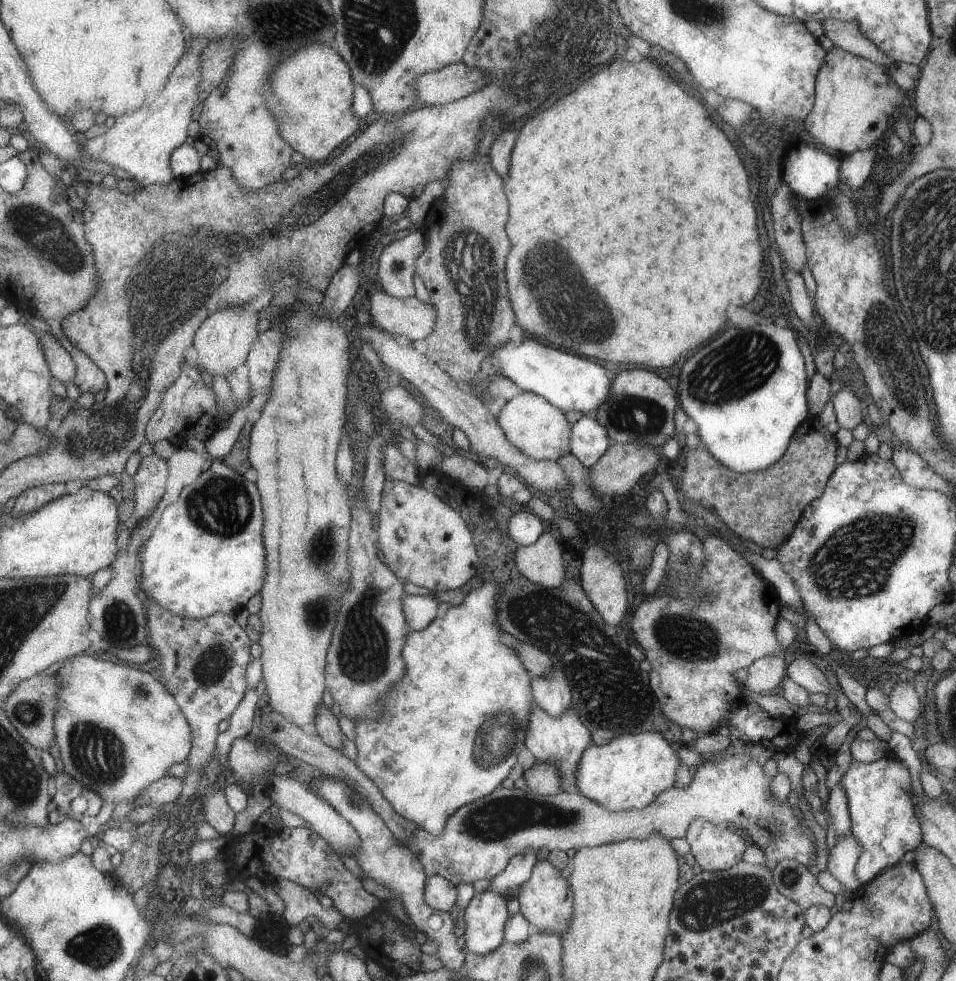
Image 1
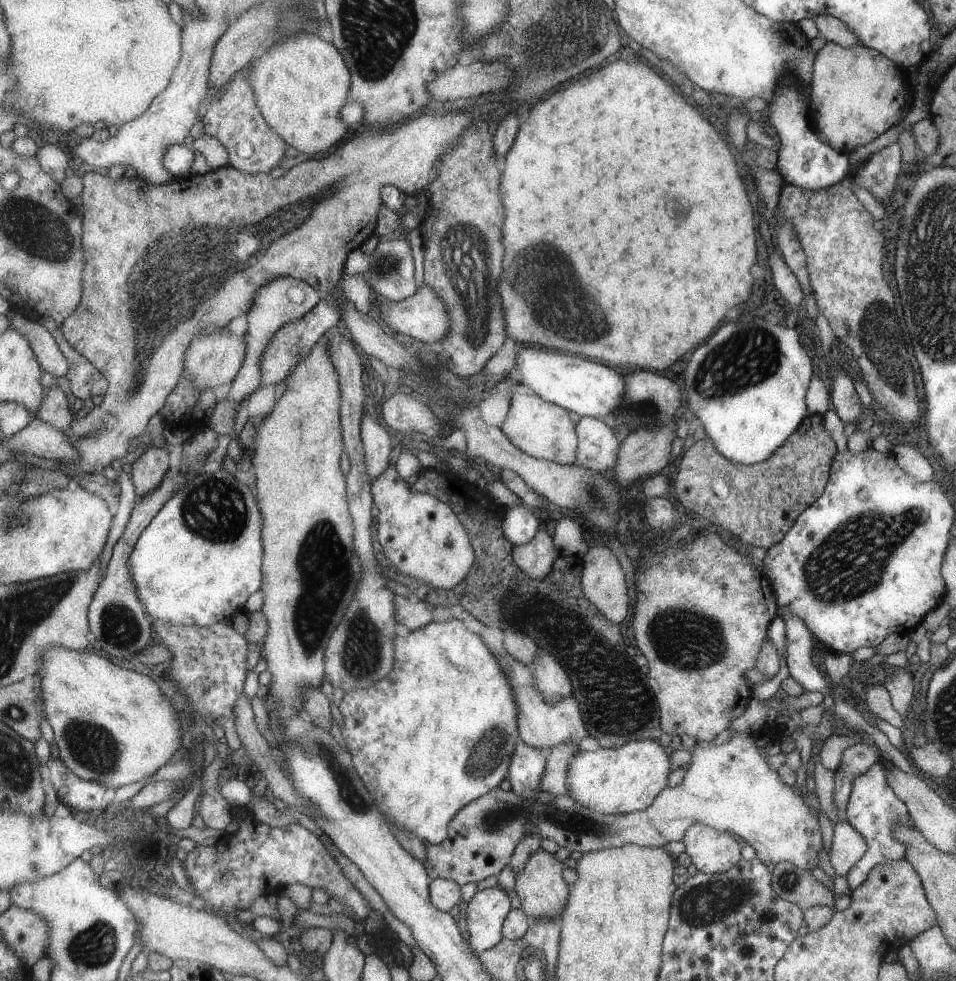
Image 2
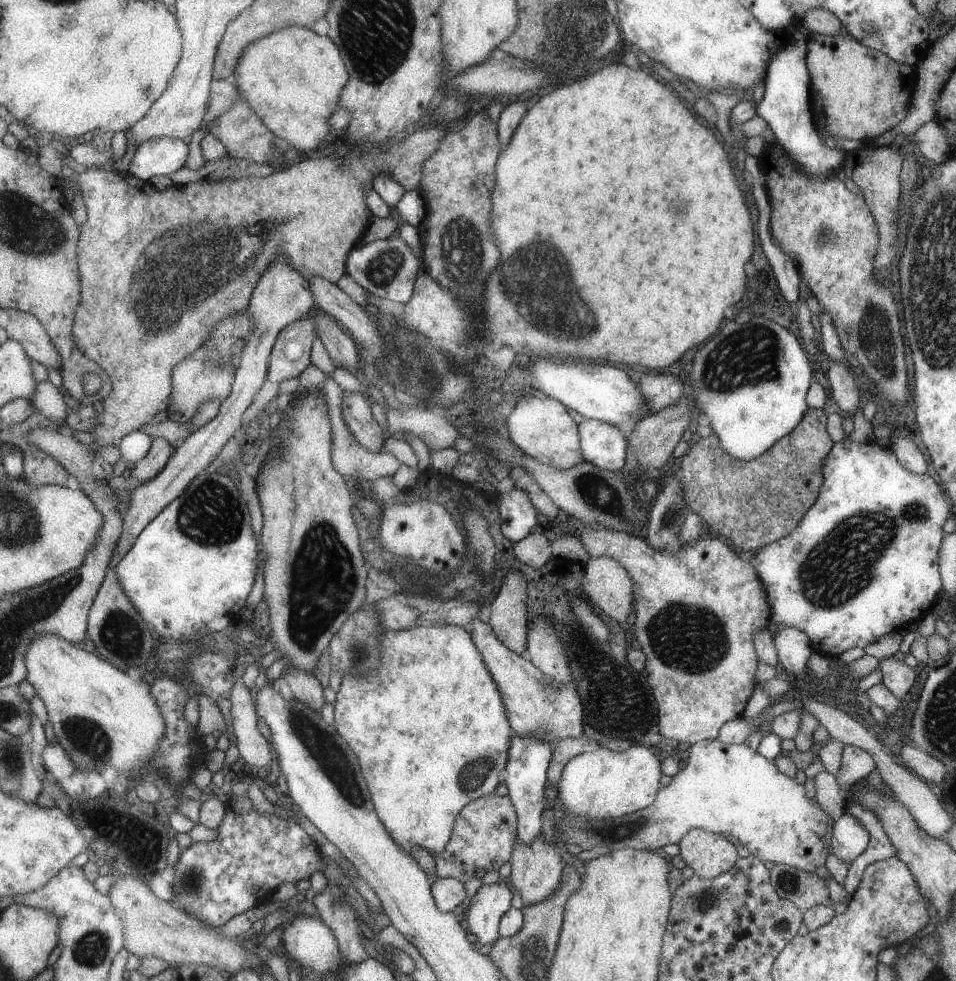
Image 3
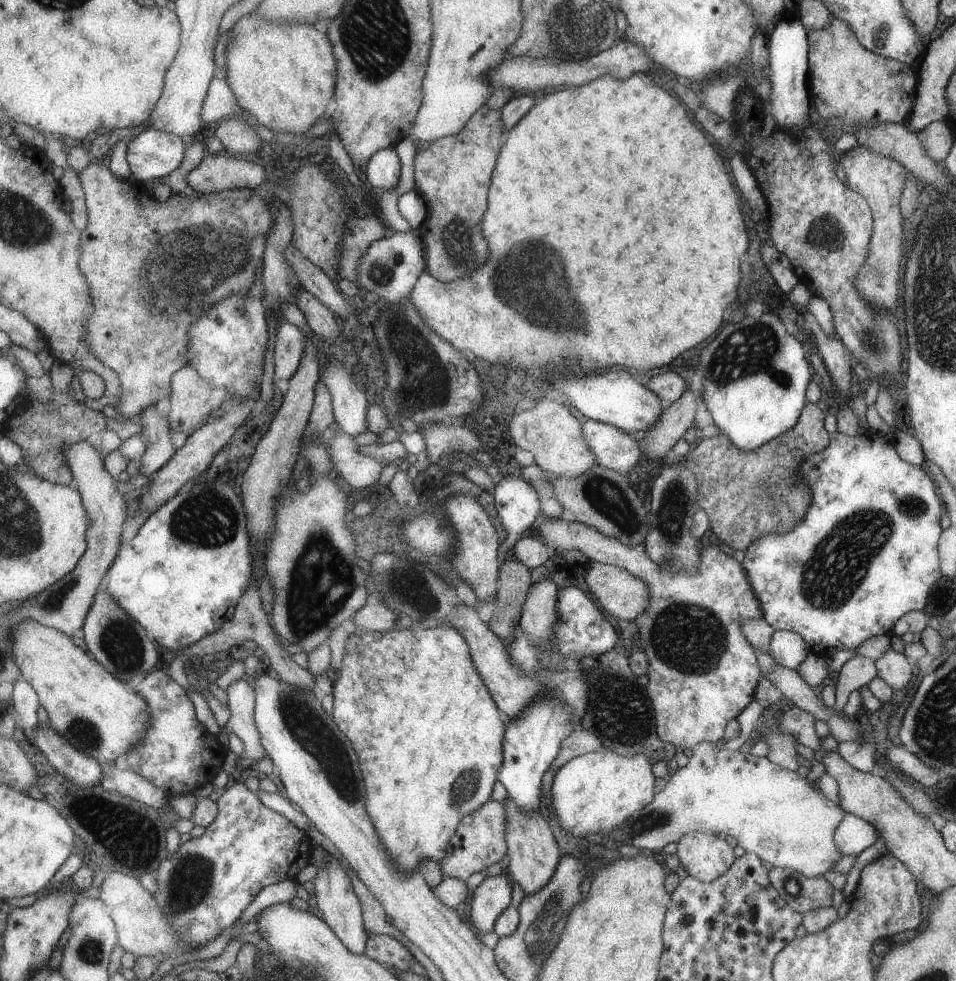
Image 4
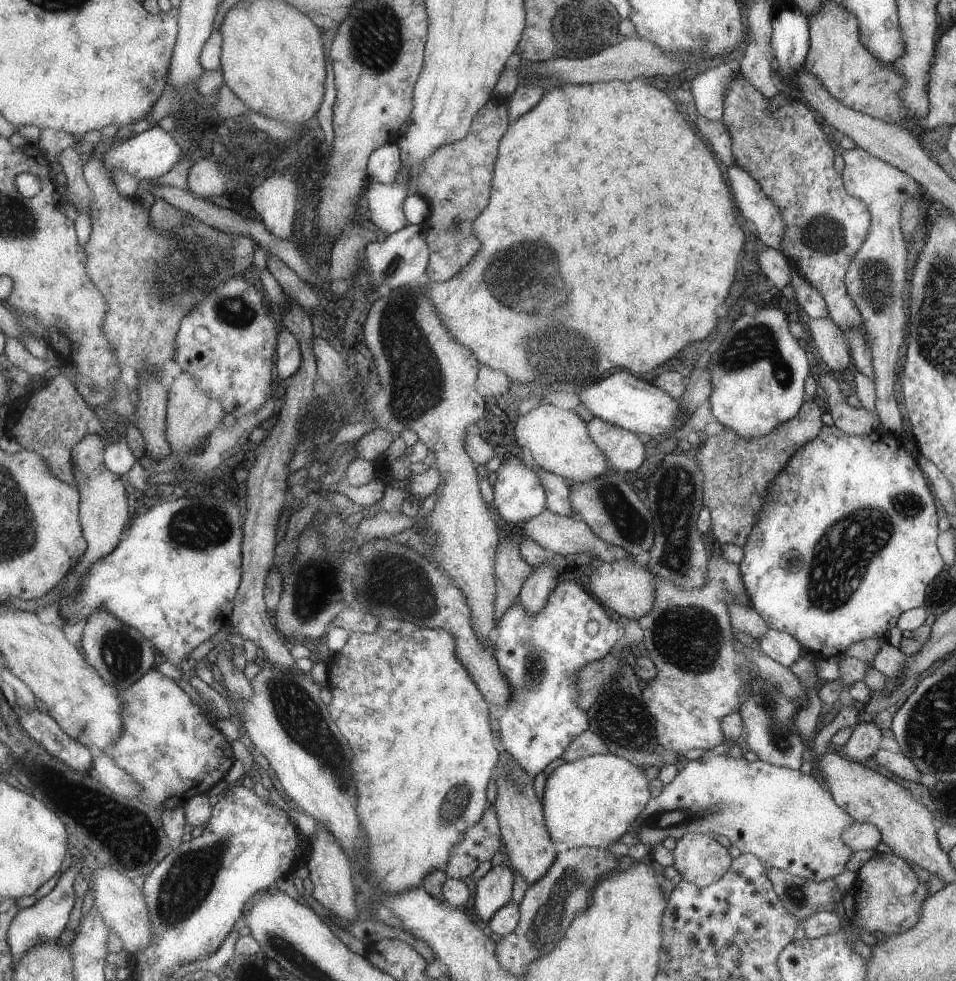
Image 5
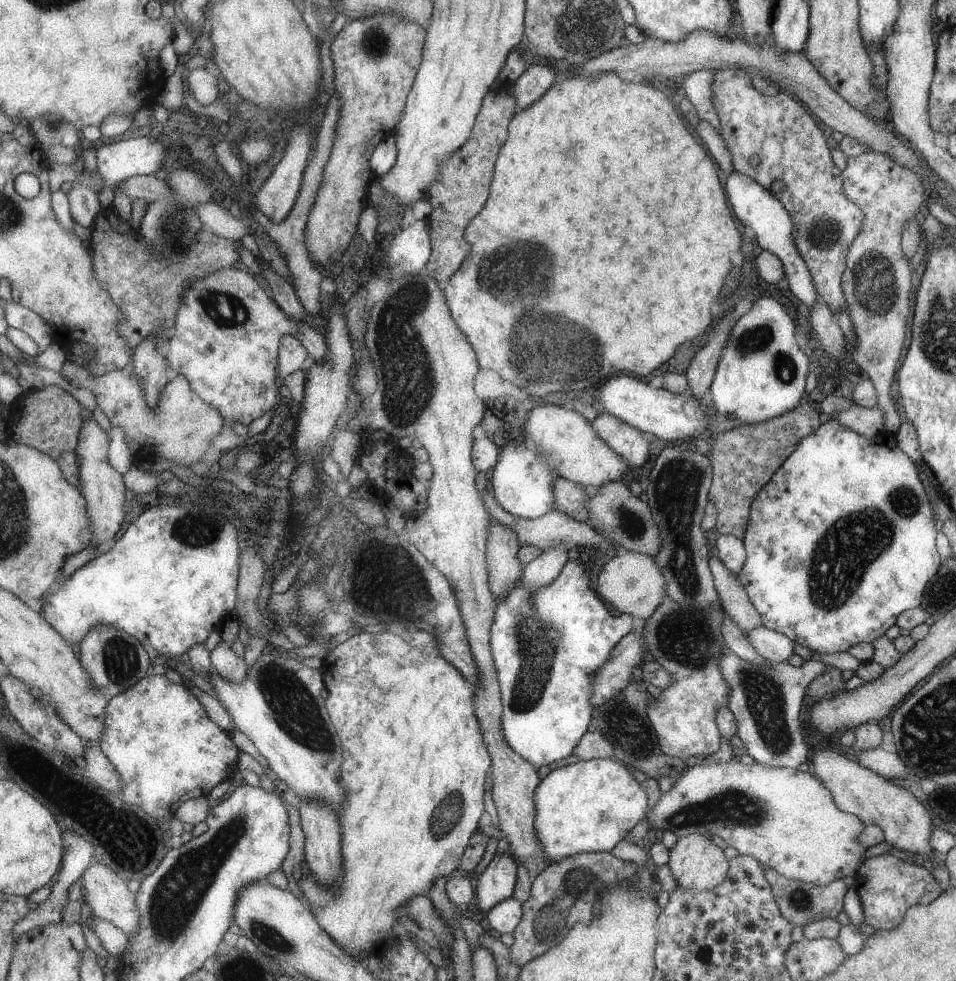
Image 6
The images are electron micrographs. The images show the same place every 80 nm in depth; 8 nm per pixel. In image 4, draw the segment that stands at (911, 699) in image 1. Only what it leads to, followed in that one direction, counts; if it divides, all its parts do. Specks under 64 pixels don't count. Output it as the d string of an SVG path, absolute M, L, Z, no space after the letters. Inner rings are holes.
M887 649L878 659L873 661L876 676L893 691L899 690L911 678L912 661L893 649Z

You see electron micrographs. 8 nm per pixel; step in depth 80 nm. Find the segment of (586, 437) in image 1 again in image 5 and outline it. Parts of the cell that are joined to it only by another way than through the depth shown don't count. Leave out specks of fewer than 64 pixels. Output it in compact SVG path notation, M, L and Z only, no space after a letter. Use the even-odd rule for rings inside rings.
M593 417L587 422L591 440L606 454L610 467L619 472L629 472L645 460L645 448L635 433L616 424Z

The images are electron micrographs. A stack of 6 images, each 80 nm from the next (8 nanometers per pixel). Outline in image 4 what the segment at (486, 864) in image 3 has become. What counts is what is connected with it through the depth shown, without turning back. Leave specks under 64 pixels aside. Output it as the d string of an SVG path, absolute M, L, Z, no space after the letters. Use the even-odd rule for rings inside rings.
M487 800L477 811L461 820L447 848L446 856L438 863L443 877L466 881L471 875L498 862L506 854L506 809L502 801Z

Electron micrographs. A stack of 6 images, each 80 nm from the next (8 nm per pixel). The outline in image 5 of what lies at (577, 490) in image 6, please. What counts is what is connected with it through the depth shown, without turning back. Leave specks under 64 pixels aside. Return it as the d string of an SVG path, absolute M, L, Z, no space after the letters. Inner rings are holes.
M535 467L539 482L546 492L546 509L558 515L570 517L574 510L569 500L569 485L562 476L542 471Z

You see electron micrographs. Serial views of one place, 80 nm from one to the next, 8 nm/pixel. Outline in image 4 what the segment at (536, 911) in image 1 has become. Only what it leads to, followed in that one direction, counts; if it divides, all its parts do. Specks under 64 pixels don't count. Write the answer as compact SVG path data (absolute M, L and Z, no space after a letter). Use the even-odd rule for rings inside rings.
M508 795L502 803L506 809L506 854L509 857L505 872L520 886L525 895L531 894L553 876L560 859L557 844L551 836L547 818L539 813L538 808L523 812Z

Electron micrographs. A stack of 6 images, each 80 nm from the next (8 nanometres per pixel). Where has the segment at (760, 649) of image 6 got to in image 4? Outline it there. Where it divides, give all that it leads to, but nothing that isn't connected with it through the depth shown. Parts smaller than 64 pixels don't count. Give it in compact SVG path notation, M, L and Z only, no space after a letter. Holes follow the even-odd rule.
M773 631L766 650L775 664L790 669L795 669L809 652L803 638L793 631Z

